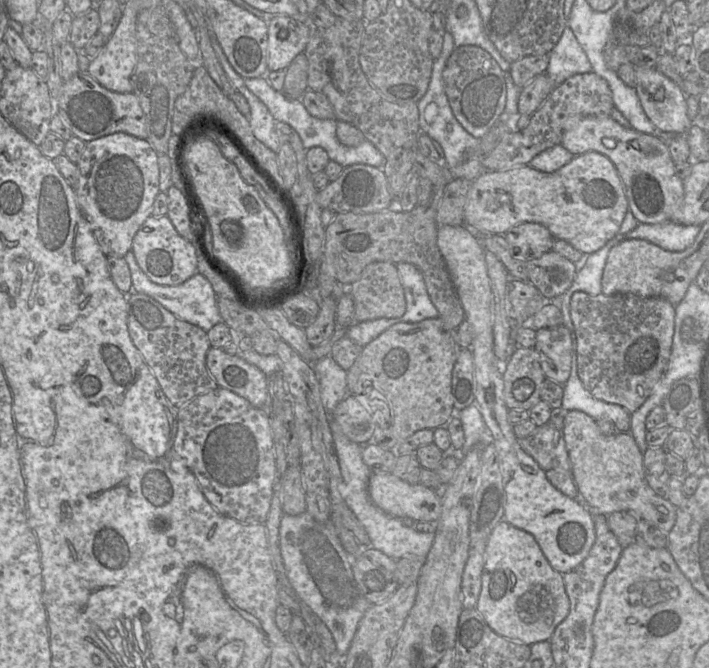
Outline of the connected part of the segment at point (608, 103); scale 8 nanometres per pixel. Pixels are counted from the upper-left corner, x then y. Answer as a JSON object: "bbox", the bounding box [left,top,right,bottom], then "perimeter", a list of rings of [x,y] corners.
{"bbox":[482,72,614,171],"perimeter":[[[594,72],[575,74],[560,85],[554,87],[542,105],[531,115],[529,124],[522,130],[512,130],[505,135],[495,148],[482,159],[482,166],[487,171],[503,171],[517,166],[527,165],[544,150],[561,144],[565,122],[572,116],[608,117],[614,108],[612,92],[607,81]]]}

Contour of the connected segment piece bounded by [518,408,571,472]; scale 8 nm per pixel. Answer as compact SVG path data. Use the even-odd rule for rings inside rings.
M552 409L547 423L527 437L518 439L520 447L544 470L563 469L571 472L571 464L565 446L563 427L566 412Z

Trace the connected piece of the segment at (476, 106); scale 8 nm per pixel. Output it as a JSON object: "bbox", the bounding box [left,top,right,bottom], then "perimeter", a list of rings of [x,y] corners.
{"bbox":[443,46,506,139],"perimeter":[[[479,46],[455,47],[443,70],[444,90],[451,110],[462,127],[482,139],[498,122],[506,105],[505,72],[492,56]]]}

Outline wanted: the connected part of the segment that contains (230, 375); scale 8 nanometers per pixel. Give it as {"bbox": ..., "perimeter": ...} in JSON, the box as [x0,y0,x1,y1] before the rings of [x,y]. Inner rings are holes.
{"bbox":[205,347,267,408],"perimeter":[[[216,347],[209,348],[205,363],[218,387],[245,398],[256,408],[265,407],[267,376],[258,367]]]}

